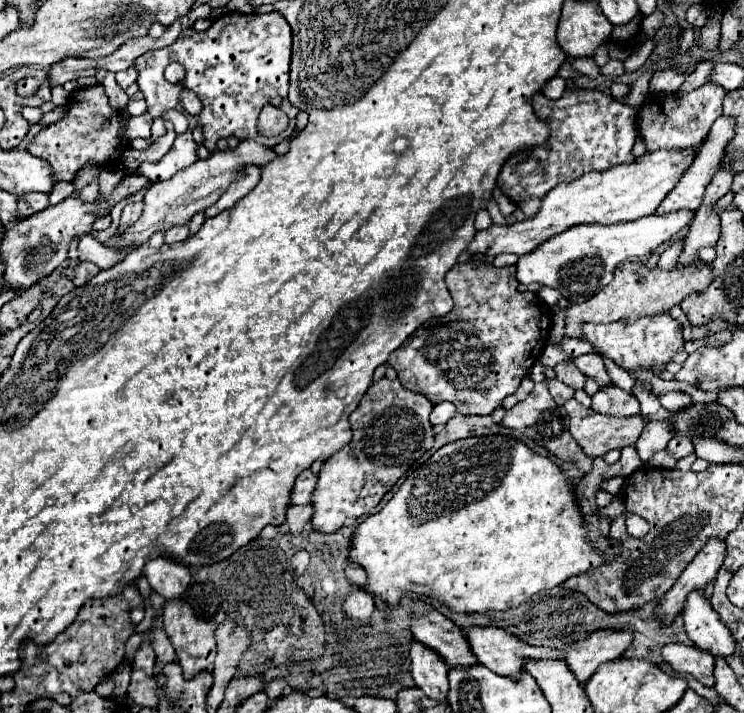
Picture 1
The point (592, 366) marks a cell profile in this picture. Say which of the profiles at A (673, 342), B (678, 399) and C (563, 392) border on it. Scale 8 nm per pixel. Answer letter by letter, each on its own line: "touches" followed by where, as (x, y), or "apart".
A: touches (597, 352)
B: apart
C: apart

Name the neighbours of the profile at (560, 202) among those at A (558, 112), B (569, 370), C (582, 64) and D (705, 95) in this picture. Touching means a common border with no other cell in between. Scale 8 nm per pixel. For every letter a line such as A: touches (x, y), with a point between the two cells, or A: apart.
A: touches (575, 179)
B: apart
C: apart
D: touches (670, 149)

